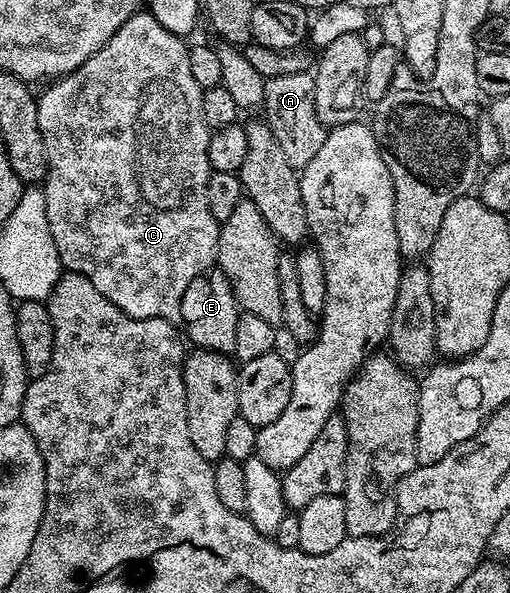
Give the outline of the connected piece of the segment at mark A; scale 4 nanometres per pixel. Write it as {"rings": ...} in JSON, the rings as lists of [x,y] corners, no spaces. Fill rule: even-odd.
{"rings":[[[309,71],[290,73],[282,76],[266,78],[263,93],[264,122],[269,124],[271,133],[275,133],[275,141],[287,157],[294,169],[303,169],[319,153],[327,134],[324,123],[319,121],[315,113],[315,85]]]}

